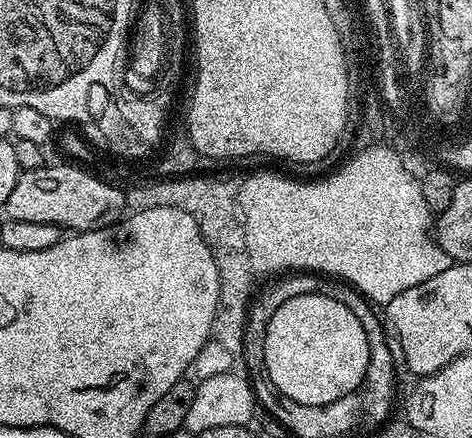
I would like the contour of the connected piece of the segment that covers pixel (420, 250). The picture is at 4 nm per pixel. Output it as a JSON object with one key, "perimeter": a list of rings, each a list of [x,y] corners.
{"perimeter":[[[375,150],[373,154],[363,154],[358,160],[347,159],[343,166],[332,177],[324,181],[294,181],[291,177],[274,177],[271,173],[254,173],[248,176],[246,188],[242,191],[243,207],[247,211],[247,245],[250,246],[251,261],[259,269],[272,269],[275,275],[284,271],[314,271],[332,273],[332,278],[342,279],[350,286],[354,286],[360,293],[376,306],[385,307],[401,291],[409,291],[409,287],[417,287],[417,283],[425,283],[425,279],[433,279],[433,275],[441,275],[441,271],[448,269],[452,262],[445,251],[435,242],[433,236],[433,214],[425,203],[425,195],[421,194],[412,179],[400,168],[399,161],[391,153]]]}

